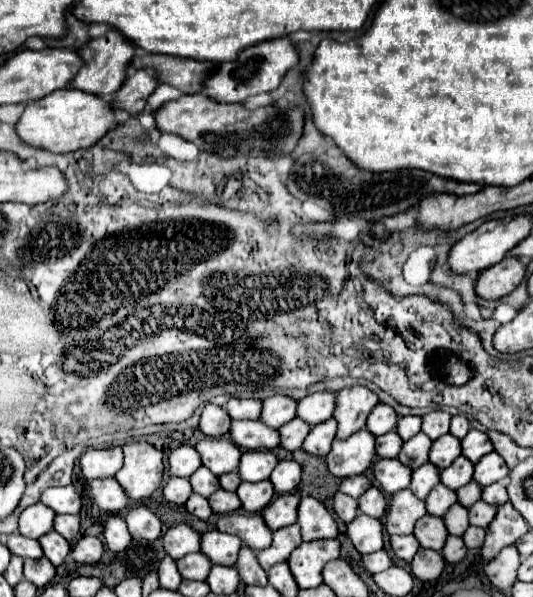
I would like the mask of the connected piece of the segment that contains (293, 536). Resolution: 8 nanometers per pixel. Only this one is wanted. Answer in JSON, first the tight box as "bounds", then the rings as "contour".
{"bounds":[256,524,302,570],"contour":[[[292,524],[292,526],[286,526],[286,528],[280,528],[274,532],[272,536],[272,546],[258,552],[256,558],[260,562],[260,566],[264,570],[270,570],[274,564],[278,562],[286,562],[290,552],[302,544],[302,538],[300,538],[300,530],[298,530],[298,524]]]}

